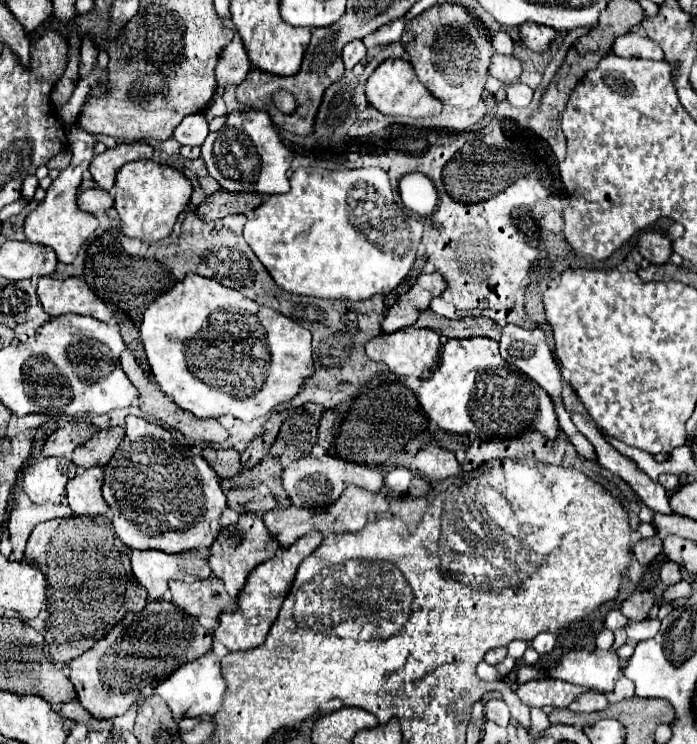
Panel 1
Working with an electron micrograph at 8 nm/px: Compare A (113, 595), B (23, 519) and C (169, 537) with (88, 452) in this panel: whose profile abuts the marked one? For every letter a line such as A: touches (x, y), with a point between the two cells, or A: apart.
A: apart
B: apart
C: touches (111, 457)

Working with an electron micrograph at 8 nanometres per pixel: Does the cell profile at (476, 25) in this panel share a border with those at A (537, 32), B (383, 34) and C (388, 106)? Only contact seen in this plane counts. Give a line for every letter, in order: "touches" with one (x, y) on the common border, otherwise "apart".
A: apart
B: touches (403, 30)
C: touches (420, 81)

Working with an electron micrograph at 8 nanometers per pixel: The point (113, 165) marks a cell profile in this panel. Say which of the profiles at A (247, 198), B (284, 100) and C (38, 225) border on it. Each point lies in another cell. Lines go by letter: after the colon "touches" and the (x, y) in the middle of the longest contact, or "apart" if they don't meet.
A: apart
B: apart
C: touches (89, 162)

